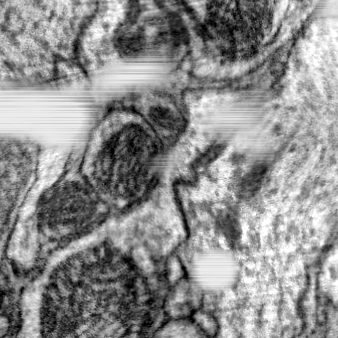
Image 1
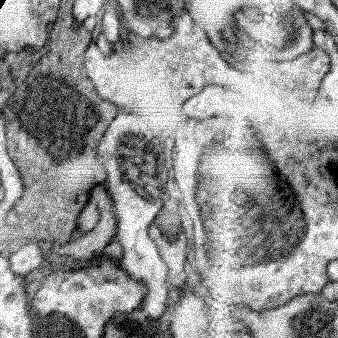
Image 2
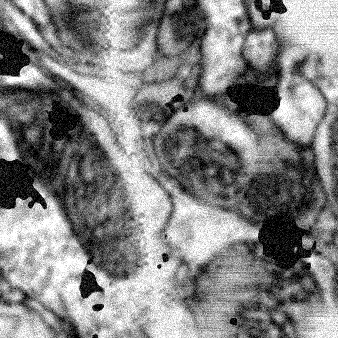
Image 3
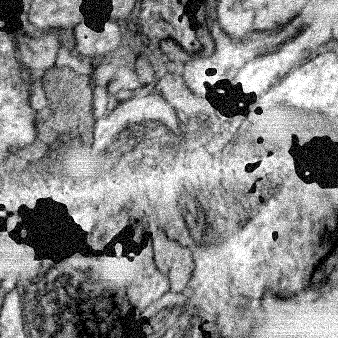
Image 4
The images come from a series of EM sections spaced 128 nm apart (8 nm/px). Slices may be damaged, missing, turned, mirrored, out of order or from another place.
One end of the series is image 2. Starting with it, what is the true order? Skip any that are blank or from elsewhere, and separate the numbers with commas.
2, 4, 3, 1

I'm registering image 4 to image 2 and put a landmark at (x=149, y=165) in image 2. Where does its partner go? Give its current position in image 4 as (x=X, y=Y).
(x=151, y=158)

